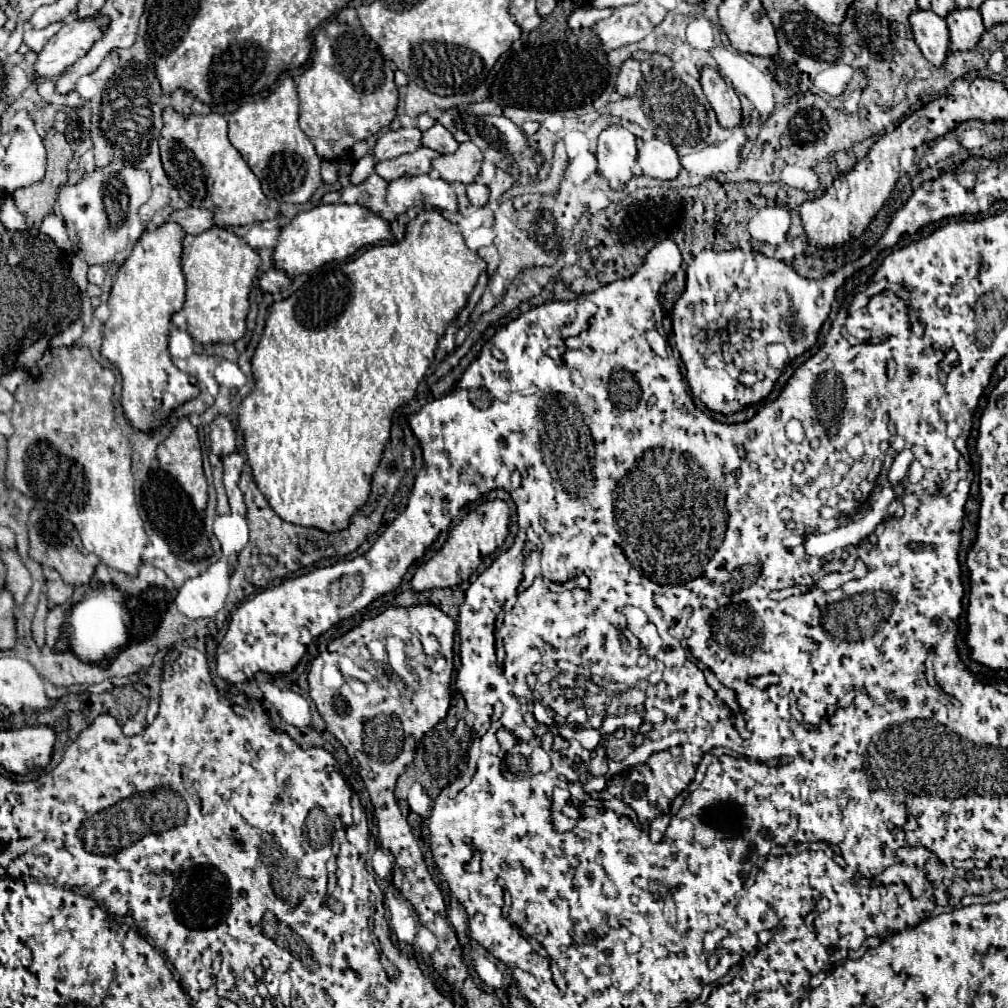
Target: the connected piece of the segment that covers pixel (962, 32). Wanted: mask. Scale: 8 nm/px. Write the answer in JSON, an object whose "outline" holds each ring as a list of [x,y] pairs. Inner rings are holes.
{"outline":[[[955,7],[947,17],[947,27],[951,33],[951,45],[959,51],[969,51],[977,45],[979,37],[985,33],[981,13],[977,9]]]}

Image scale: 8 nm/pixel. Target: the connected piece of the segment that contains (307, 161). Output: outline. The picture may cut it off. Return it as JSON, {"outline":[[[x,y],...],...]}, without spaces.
{"outline":[[[283,77],[263,99],[241,103],[229,119],[229,141],[247,161],[251,171],[261,181],[263,193],[269,199],[283,203],[305,203],[323,183],[319,175],[321,157],[315,153],[311,139],[297,123],[299,97],[293,79]]]}

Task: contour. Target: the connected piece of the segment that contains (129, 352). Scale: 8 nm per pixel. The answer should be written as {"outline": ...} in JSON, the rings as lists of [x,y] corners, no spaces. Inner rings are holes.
{"outline":[[[173,221],[145,231],[119,265],[111,285],[111,315],[105,321],[101,355],[119,369],[123,377],[121,405],[125,417],[133,427],[143,431],[159,427],[167,421],[173,407],[199,395],[197,379],[179,371],[167,351],[171,315],[177,313],[185,301],[185,277],[181,273],[183,237],[185,233]]]}

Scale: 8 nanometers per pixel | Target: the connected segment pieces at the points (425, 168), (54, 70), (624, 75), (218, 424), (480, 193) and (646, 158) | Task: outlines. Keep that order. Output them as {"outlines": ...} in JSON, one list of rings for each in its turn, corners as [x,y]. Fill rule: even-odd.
{"outlines":[[[[419,147],[413,153],[405,153],[395,159],[377,163],[375,173],[381,175],[385,181],[391,181],[391,179],[397,179],[403,175],[427,175],[431,171],[431,161],[435,157],[439,157],[437,151],[427,149],[427,147]]],[[[69,19],[59,33],[55,33],[43,51],[37,55],[33,65],[35,75],[39,77],[57,77],[77,59],[81,59],[91,45],[101,37],[99,27],[105,25],[107,19]]],[[[627,59],[621,63],[619,67],[619,75],[615,81],[615,87],[621,95],[633,95],[637,89],[637,83],[641,79],[641,69],[639,69],[639,61],[635,59]]],[[[217,415],[211,423],[211,451],[215,455],[229,455],[235,451],[235,429],[225,415]]],[[[469,183],[467,185],[467,197],[471,203],[481,207],[489,199],[489,189],[487,189],[487,185],[481,185],[481,183]]],[[[657,137],[639,139],[637,149],[639,149],[637,161],[645,175],[655,177],[655,179],[675,179],[677,177],[681,163],[679,163],[677,151],[669,143],[659,141]]]]}

